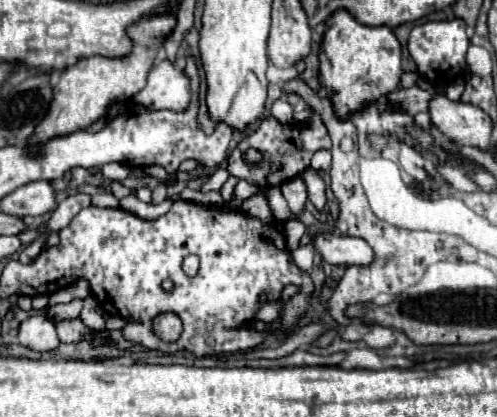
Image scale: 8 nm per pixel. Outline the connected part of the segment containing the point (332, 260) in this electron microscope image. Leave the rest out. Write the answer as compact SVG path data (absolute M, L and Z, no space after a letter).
M319 232L311 236L311 242L315 250L321 254L321 258L329 264L367 266L373 260L373 250L361 238Z

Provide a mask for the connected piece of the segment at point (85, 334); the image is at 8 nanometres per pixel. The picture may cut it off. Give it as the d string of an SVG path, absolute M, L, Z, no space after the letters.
M81 318L75 320L61 320L57 326L57 334L61 342L83 342L83 340L91 340L97 336L97 332L93 332L91 328L87 328L83 324Z

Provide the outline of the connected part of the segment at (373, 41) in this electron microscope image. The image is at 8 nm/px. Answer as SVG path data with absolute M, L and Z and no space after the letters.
M337 10L325 24L327 24L327 32L323 36L321 52L323 52L323 56L327 56L329 66L321 66L319 80L325 90L333 92L331 102L333 102L333 110L335 110L337 118L347 118L351 112L359 112L361 108L377 102L381 96L387 96L389 92L393 92L399 86L399 78L403 74L401 46L391 28L387 28L387 26L371 28L371 26L359 24L347 10Z

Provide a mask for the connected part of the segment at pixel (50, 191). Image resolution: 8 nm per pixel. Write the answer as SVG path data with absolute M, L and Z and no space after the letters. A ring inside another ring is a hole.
M35 180L19 186L1 200L1 210L7 214L41 216L55 208L57 190L49 180Z

